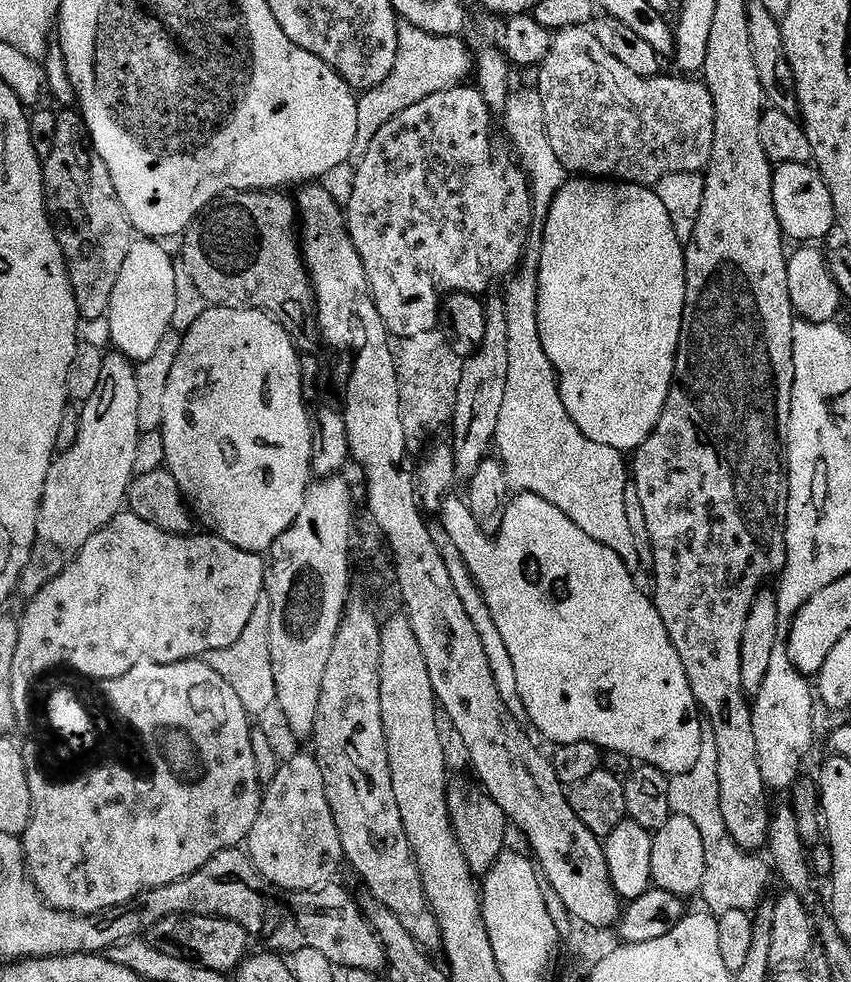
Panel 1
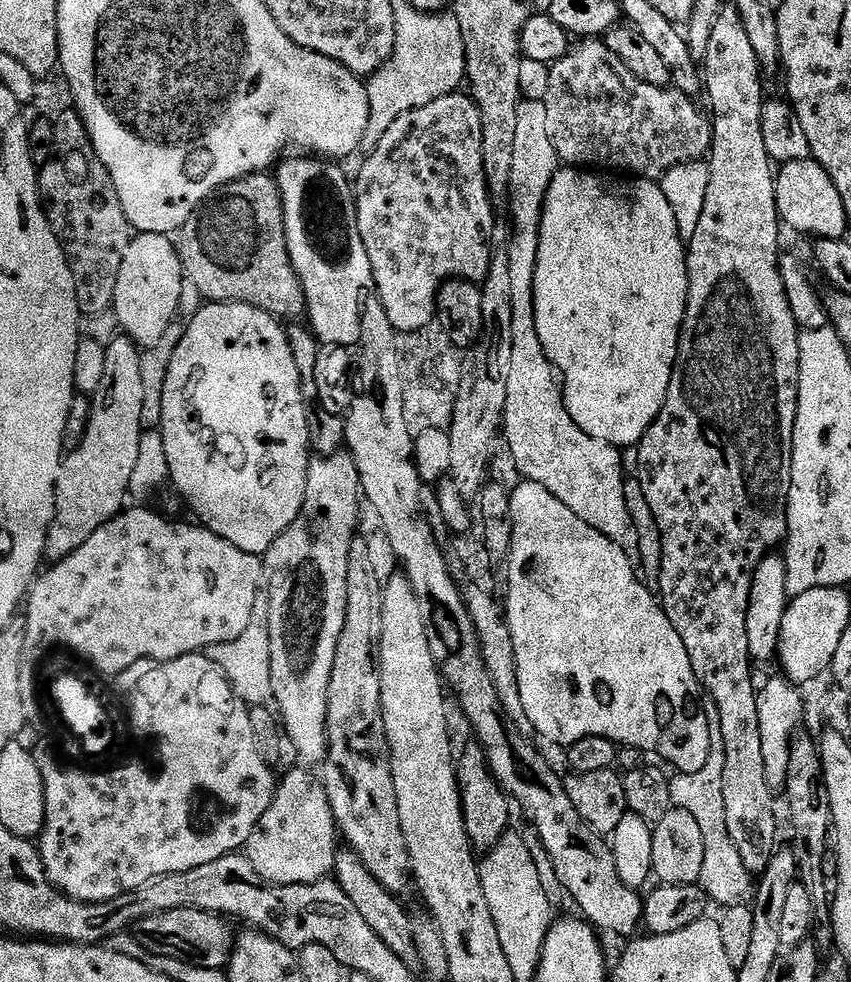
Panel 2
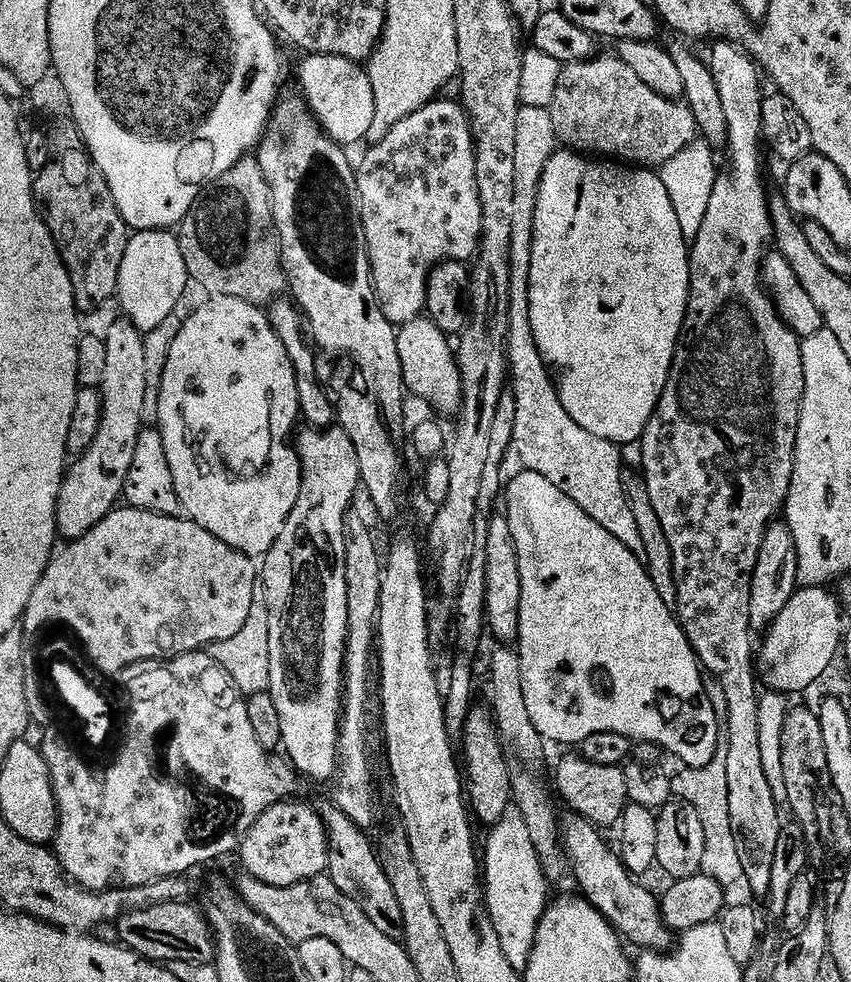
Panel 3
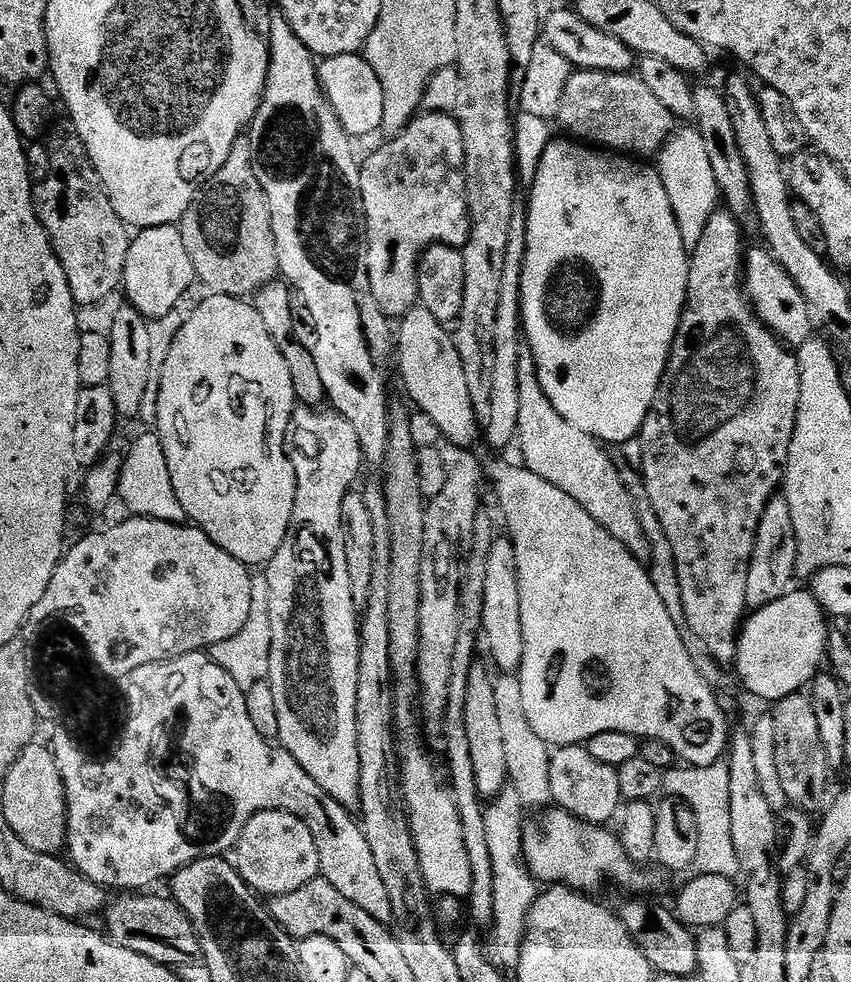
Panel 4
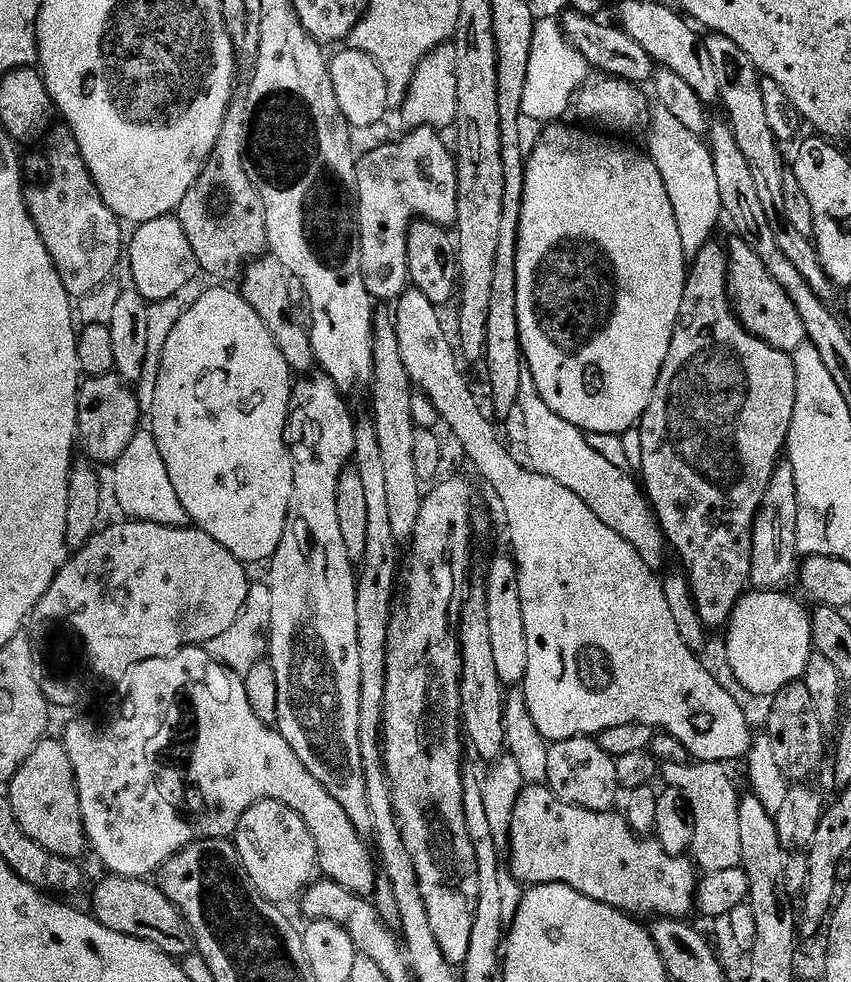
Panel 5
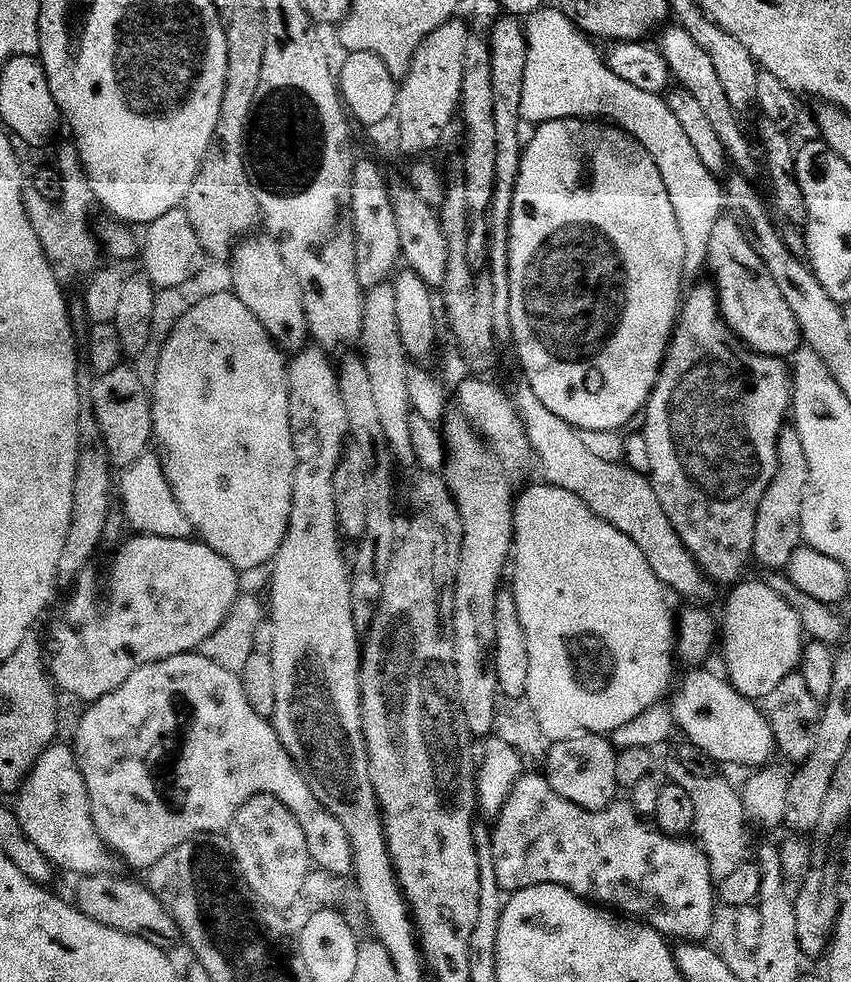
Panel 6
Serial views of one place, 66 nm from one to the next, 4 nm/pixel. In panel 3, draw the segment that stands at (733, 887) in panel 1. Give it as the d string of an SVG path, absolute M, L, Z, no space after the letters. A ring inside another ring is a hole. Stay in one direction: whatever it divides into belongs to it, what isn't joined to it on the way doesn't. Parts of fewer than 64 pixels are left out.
M717 750L714 758L701 768L684 768L680 773L672 776L672 794L675 799L685 800L694 811L698 813L698 819L702 822L702 831L706 838L706 851L702 854L701 873L705 876L724 878L729 876L732 880L739 881L742 877L742 862L738 858L738 849L734 843L734 830L730 830L730 796L726 790L726 754L723 750Z

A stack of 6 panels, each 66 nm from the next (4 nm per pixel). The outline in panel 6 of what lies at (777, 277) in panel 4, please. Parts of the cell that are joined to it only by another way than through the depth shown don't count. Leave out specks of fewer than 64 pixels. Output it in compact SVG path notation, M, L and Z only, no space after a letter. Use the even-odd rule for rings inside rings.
M721 218L718 226L714 226L706 268L709 273L712 271L724 320L741 344L762 356L781 358L791 358L802 347L798 318L794 318L786 298L774 286L774 278L762 266L762 258L754 254L754 246L746 242L746 234L730 218Z

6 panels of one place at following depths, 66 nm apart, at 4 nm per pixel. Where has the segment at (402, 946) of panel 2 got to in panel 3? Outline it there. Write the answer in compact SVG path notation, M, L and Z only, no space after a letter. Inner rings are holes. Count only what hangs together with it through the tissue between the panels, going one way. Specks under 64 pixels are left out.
M335 803L319 805L318 808L324 829L328 831L328 871L329 880L342 890L386 934L386 938L394 938L398 941L404 939L404 927L402 926L402 909L400 909L398 898L394 894L394 886L390 886L390 878L386 878L386 870L380 865L380 856L377 847L368 841L369 836L365 829L359 828Z

